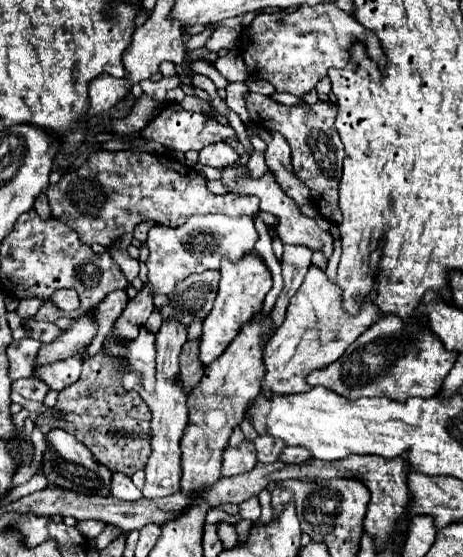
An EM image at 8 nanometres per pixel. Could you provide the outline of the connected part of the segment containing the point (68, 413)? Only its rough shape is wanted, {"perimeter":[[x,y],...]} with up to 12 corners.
{"perimeter":[[101,353],[35,425],[69,431],[131,477],[151,453],[149,409]]}

